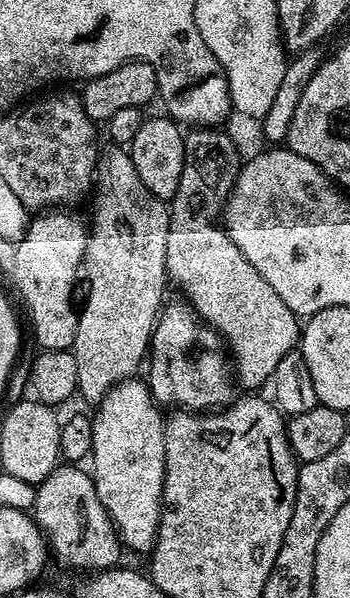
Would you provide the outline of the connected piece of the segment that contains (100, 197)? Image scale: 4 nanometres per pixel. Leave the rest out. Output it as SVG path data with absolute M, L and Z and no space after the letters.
M109 147L109 150L102 152L97 158L95 177L95 193L97 189L97 206L93 209L93 225L88 226L87 233L89 243L85 248L85 259L83 262L84 276L89 276L89 294L85 297L85 306L80 306L77 315L77 334L73 340L72 352L75 355L75 367L79 367L79 379L77 380L77 393L85 401L99 403L102 401L120 381L130 380L137 368L142 368L146 360L153 329L157 326L157 319L161 316L163 306L166 304L165 285L167 286L167 231L169 230L169 206L166 202L160 201L147 187L143 187L143 179L139 179L139 171L135 171L135 163L131 159L128 148Z

